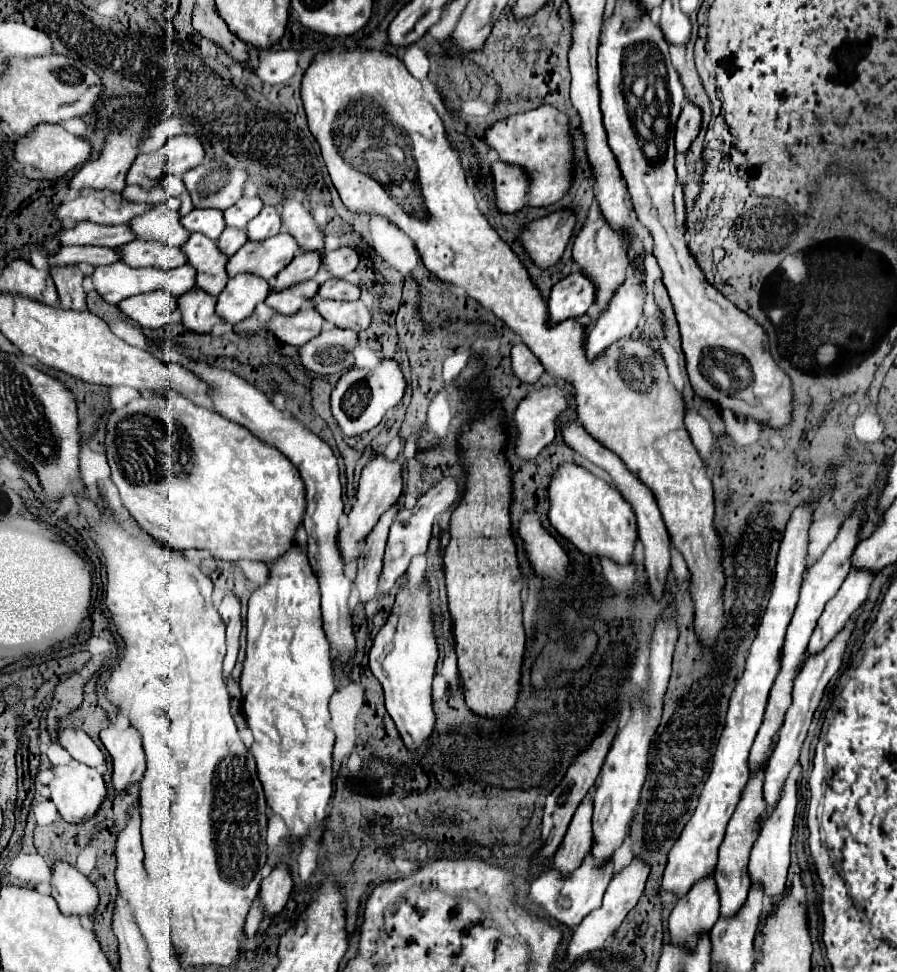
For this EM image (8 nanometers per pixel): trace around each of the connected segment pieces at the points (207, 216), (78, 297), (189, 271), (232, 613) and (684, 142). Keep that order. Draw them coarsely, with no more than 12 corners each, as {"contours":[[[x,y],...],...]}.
{"contours":[[[195,208],[181,222],[189,232],[217,240],[225,230],[223,212]],[[51,266],[61,308],[85,310],[77,266]],[[185,266],[169,272],[165,288],[183,296],[195,288],[197,270]],[[229,594],[219,612],[227,626],[223,676],[229,678],[241,634],[241,604]],[[685,104],[675,132],[675,150],[685,154],[699,134],[701,112]]]}

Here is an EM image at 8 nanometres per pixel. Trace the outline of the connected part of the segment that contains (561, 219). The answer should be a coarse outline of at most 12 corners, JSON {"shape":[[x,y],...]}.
{"shape":[[575,216],[531,222],[521,244],[539,268],[561,258]]}

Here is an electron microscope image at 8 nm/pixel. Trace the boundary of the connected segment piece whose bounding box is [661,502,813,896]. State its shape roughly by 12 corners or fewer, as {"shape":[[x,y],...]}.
{"shape":[[813,508],[793,510],[769,606],[733,688],[711,774],[669,852],[663,894],[715,870],[749,780],[807,568]]}

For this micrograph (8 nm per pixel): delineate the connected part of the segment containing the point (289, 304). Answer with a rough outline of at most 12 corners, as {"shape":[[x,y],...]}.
{"shape":[[303,280],[291,288],[269,292],[265,304],[279,314],[293,314],[319,284]]}

